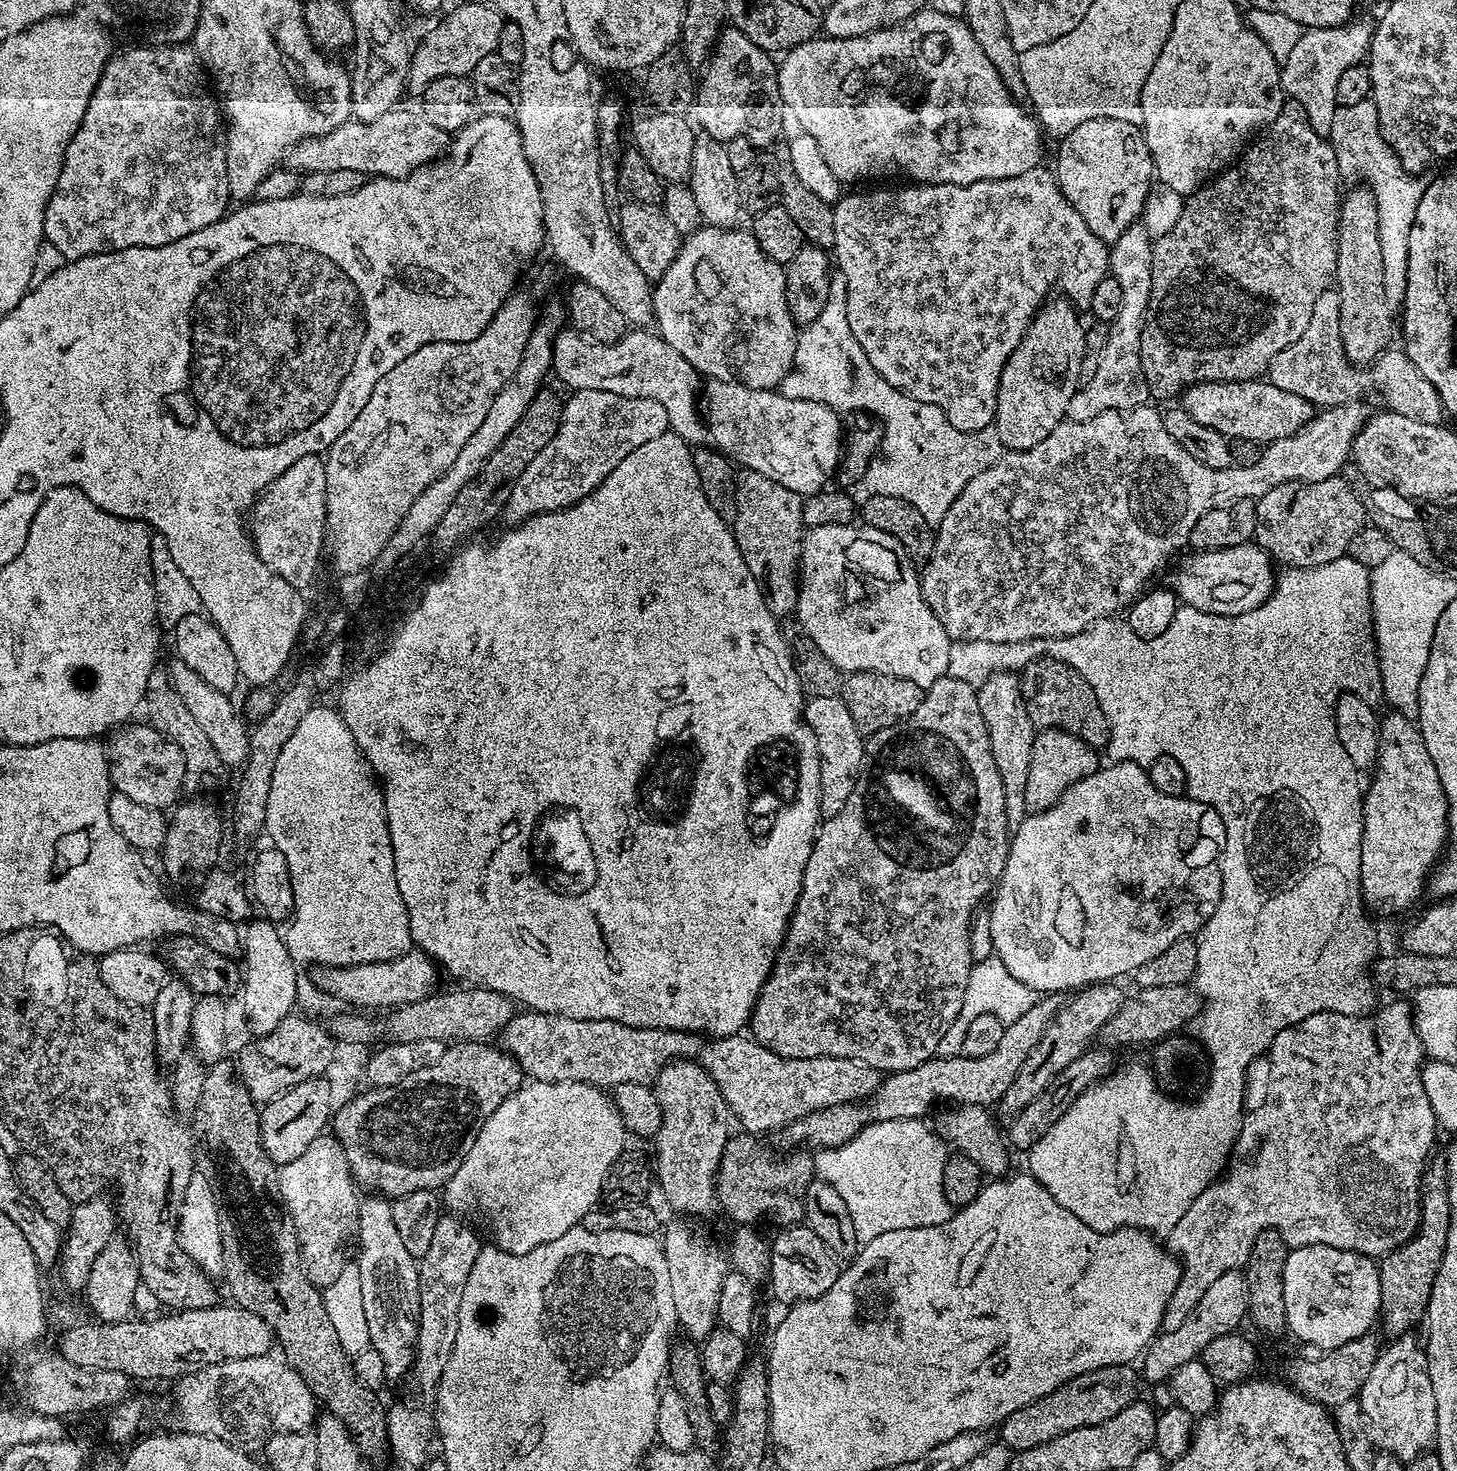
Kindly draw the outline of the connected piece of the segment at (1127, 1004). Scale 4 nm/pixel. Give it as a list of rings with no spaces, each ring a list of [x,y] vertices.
[[[1188,984],[1174,986],[1159,986],[1149,989],[1137,987],[1132,996],[1125,995],[1122,1006],[1110,1022],[1100,1028],[1099,1043],[1109,1050],[1124,1048],[1127,1044],[1149,1044],[1166,1039],[1167,1036],[1177,1035],[1199,1013],[1202,1001]]]

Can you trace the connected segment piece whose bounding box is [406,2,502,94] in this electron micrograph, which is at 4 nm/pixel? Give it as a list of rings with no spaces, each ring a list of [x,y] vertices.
[[[491,3],[460,4],[449,16],[443,16],[441,15],[441,20],[425,34],[424,41],[417,48],[415,45],[411,49],[406,84],[409,89],[413,88],[413,93],[423,92],[426,85],[438,78],[471,77],[479,60],[499,49],[502,17]]]

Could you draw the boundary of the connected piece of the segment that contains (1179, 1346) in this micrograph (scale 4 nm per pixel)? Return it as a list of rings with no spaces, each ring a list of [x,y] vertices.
[[[1243,1271],[1227,1272],[1219,1278],[1214,1278],[1214,1282],[1210,1282],[1210,1290],[1202,1294],[1202,1302],[1198,1302],[1198,1306],[1190,1310],[1186,1322],[1182,1322],[1178,1330],[1161,1331],[1148,1343],[1142,1353],[1143,1379],[1148,1379],[1152,1384],[1160,1384],[1163,1380],[1164,1383],[1169,1381],[1174,1370],[1178,1370],[1178,1366],[1186,1366],[1186,1362],[1197,1359],[1214,1339],[1235,1333],[1240,1328],[1239,1324],[1245,1323],[1247,1315],[1248,1299]]]

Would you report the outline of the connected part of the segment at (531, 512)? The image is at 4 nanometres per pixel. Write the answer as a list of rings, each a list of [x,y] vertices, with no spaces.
[[[582,390],[569,397],[560,409],[560,425],[554,438],[534,454],[530,466],[512,483],[512,493],[502,513],[509,525],[574,506],[595,490],[626,454],[634,454],[650,438],[669,431],[666,410],[650,398],[626,398],[606,390]]]

